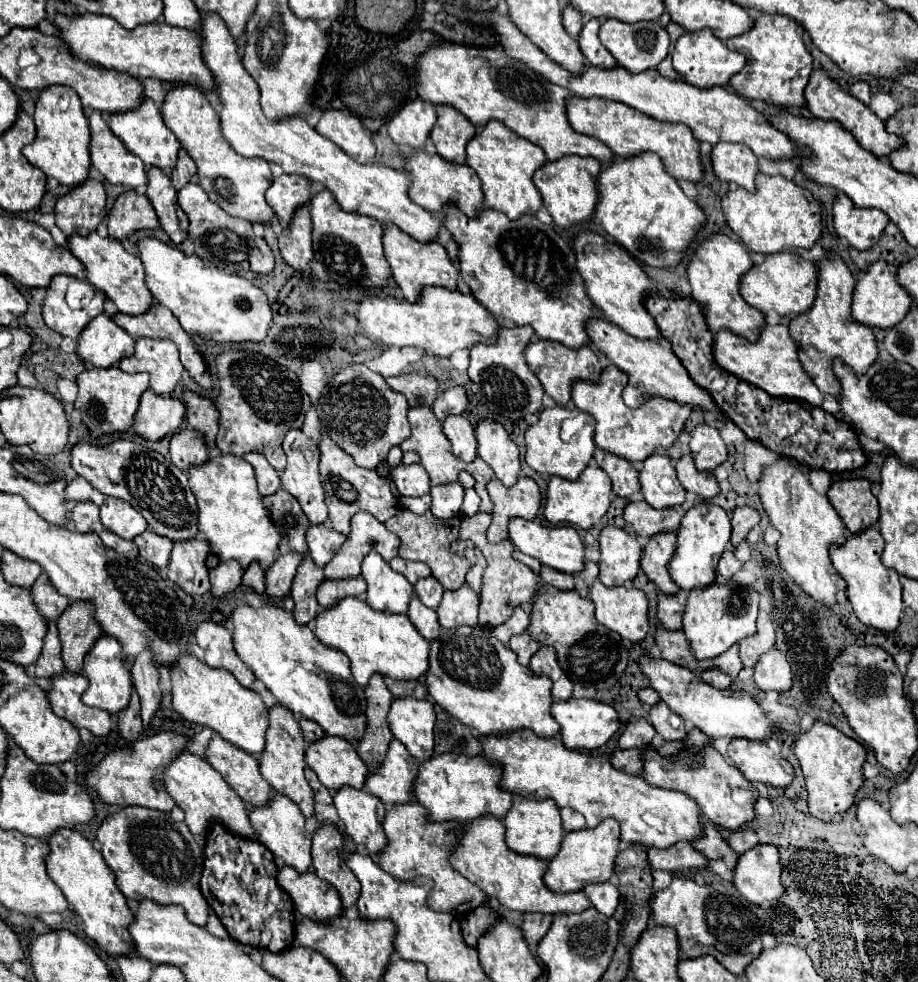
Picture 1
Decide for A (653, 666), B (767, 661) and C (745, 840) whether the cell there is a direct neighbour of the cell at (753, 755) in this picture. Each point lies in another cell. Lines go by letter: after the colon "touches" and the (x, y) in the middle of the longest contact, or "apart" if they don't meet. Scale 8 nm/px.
A: touches (748, 738)
B: apart
C: apart

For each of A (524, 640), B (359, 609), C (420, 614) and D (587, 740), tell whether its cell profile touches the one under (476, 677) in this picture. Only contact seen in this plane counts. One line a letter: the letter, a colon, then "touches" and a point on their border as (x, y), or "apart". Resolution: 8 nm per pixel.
A: touches (516, 656)
B: touches (428, 661)
C: touches (437, 637)
D: touches (554, 718)

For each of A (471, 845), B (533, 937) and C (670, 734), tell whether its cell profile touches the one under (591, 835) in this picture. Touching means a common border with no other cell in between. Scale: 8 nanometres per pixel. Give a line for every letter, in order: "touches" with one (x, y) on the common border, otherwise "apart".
A: touches (554, 890)
B: apart
C: apart

